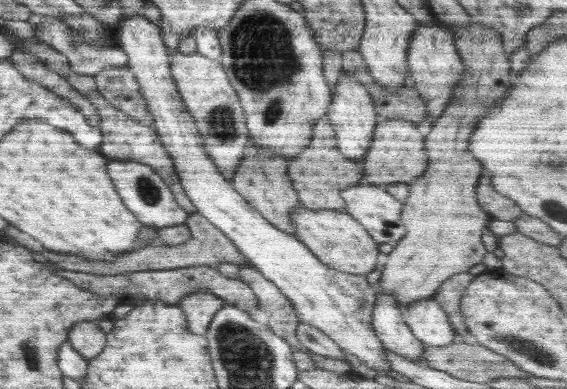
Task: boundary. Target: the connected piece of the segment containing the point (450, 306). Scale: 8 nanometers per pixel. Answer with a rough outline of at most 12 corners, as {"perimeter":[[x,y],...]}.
{"perimeter":[[452,275],[431,297],[458,337],[468,333],[460,305],[474,275]]}

